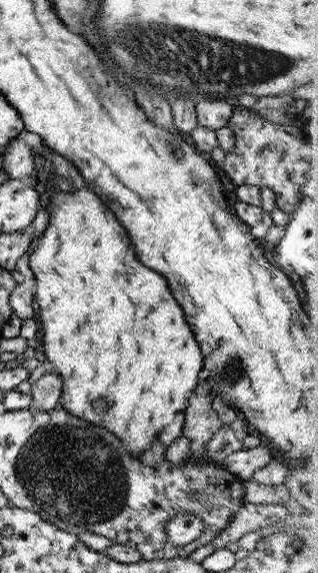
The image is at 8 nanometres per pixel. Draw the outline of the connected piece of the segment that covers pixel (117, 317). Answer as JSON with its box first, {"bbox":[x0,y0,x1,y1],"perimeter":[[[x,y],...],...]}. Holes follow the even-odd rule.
{"bbox":[28,189,203,458],"perimeter":[[[91,189],[55,190],[49,196],[47,208],[50,213],[49,218],[47,218],[47,227],[43,232],[43,236],[41,236],[41,240],[38,241],[33,252],[29,254],[28,267],[34,277],[31,286],[35,304],[37,304],[37,310],[39,310],[37,316],[39,316],[41,330],[43,330],[40,345],[43,348],[43,354],[47,362],[53,364],[53,372],[59,375],[62,380],[59,407],[77,418],[86,420],[88,423],[107,428],[113,436],[117,436],[123,442],[123,448],[129,452],[128,455],[139,458],[143,450],[149,448],[149,442],[155,440],[159,430],[167,426],[177,413],[183,412],[184,408],[189,404],[188,401],[198,390],[197,374],[203,367],[203,356],[201,355],[199,344],[193,338],[193,334],[191,334],[191,330],[189,330],[189,326],[185,322],[181,307],[177,306],[177,301],[173,300],[173,296],[169,293],[167,282],[163,279],[163,276],[157,275],[149,268],[145,268],[143,264],[137,262],[125,230],[110,214],[110,211],[100,203],[99,197]],[[95,398],[103,398],[105,400],[103,414],[95,414],[95,411],[93,411],[91,403]]]}

